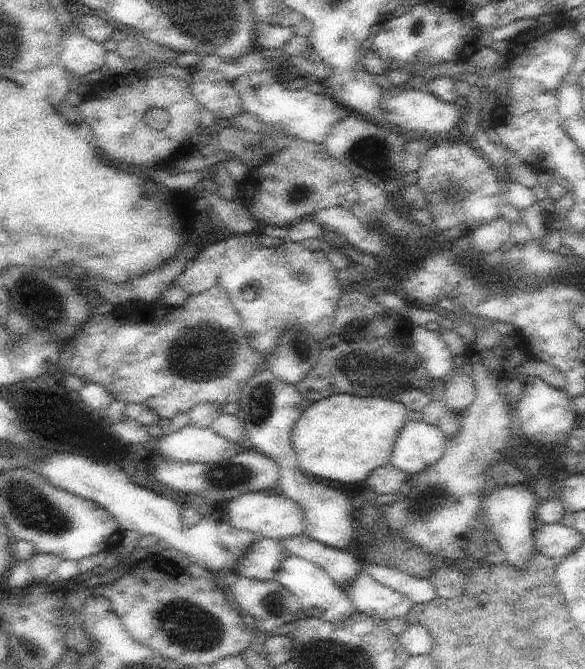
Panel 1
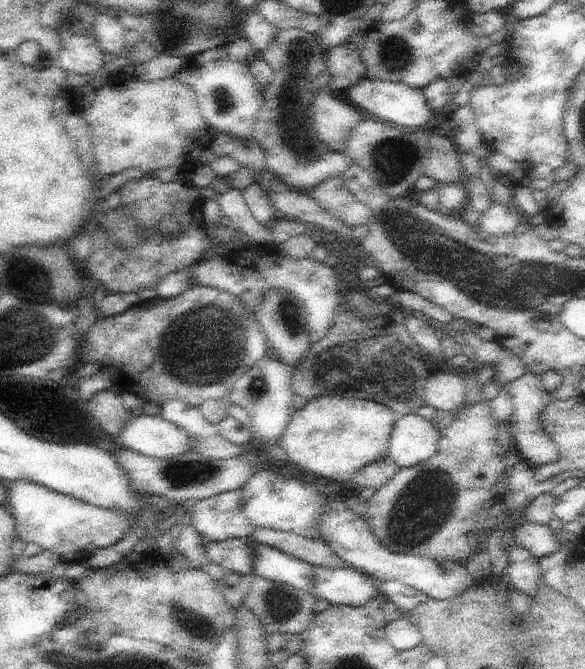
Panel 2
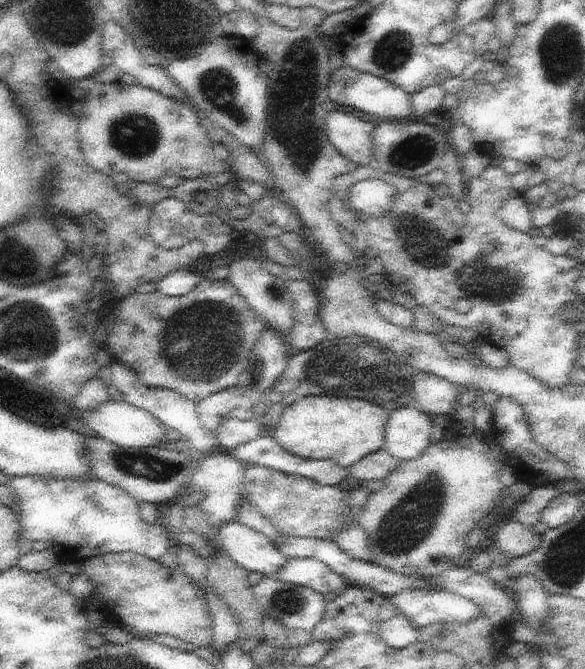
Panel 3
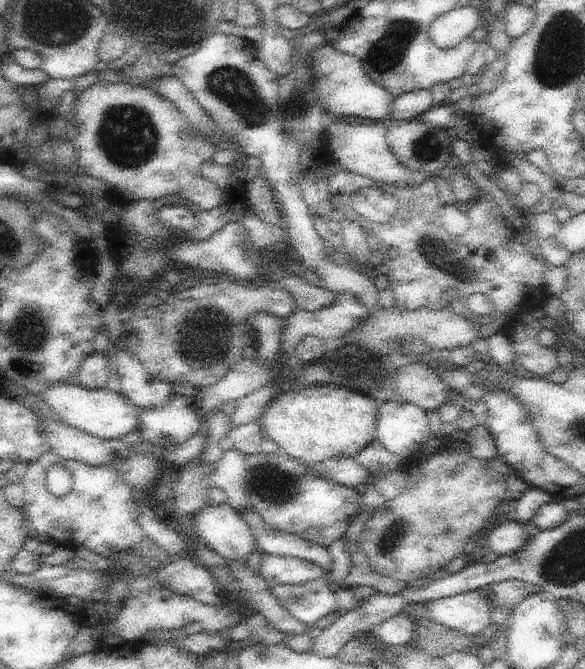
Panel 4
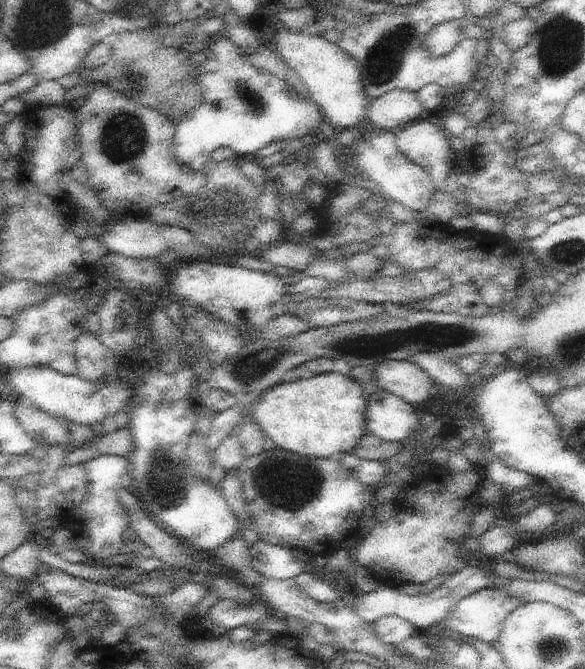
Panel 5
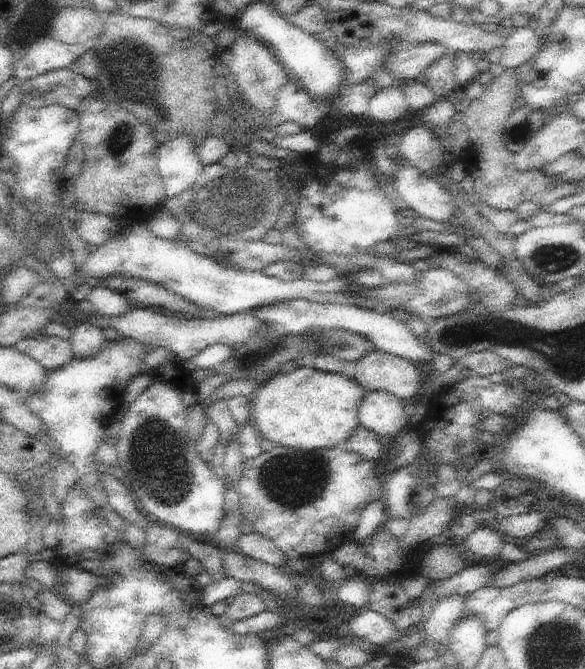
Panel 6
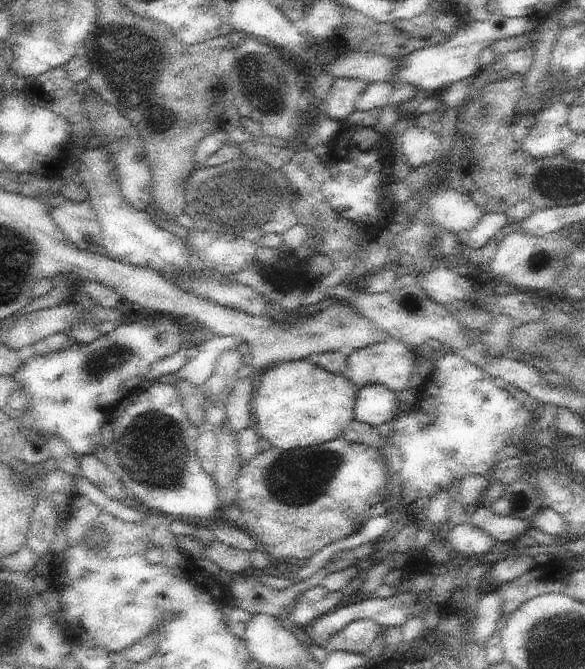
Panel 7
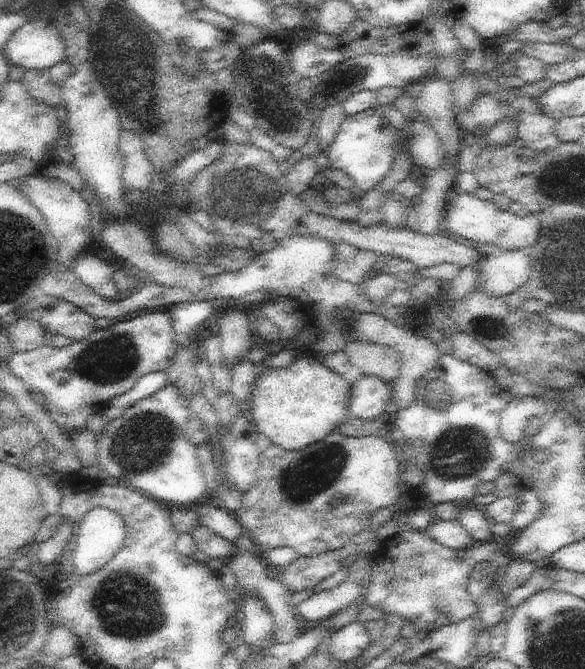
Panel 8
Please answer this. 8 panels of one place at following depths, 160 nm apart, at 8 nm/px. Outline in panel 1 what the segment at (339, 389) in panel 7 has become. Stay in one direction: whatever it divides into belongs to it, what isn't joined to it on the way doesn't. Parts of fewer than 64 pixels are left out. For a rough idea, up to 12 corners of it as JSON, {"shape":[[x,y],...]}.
{"shape":[[336,393],[292,431],[301,471],[361,488],[411,413]]}

